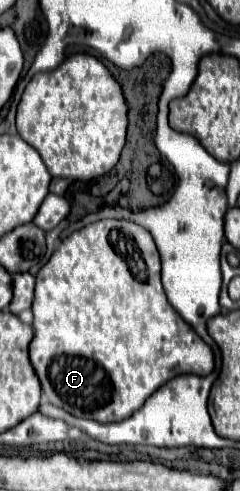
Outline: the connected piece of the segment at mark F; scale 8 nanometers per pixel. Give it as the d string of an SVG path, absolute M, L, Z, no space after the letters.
M101 219L95 221L75 233L71 233L61 245L59 249L51 255L51 259L47 261L45 267L39 269L37 273L37 285L35 285L35 299L33 299L33 329L35 329L35 339L31 341L31 349L29 349L29 357L31 363L35 367L35 373L43 385L43 393L47 395L47 399L65 409L67 413L75 415L75 417L85 417L85 419L95 419L99 423L111 423L111 421L123 421L129 415L133 415L139 407L143 407L143 403L147 401L149 395L153 395L163 383L167 383L169 379L183 375L183 373L191 373L191 375L209 375L215 369L215 359L213 359L213 351L211 347L195 333L195 329L181 319L181 315L171 307L171 303L165 297L163 285L161 285L161 261L159 261L159 251L155 247L155 241L151 237L151 233L131 221L119 221L119 219Z

